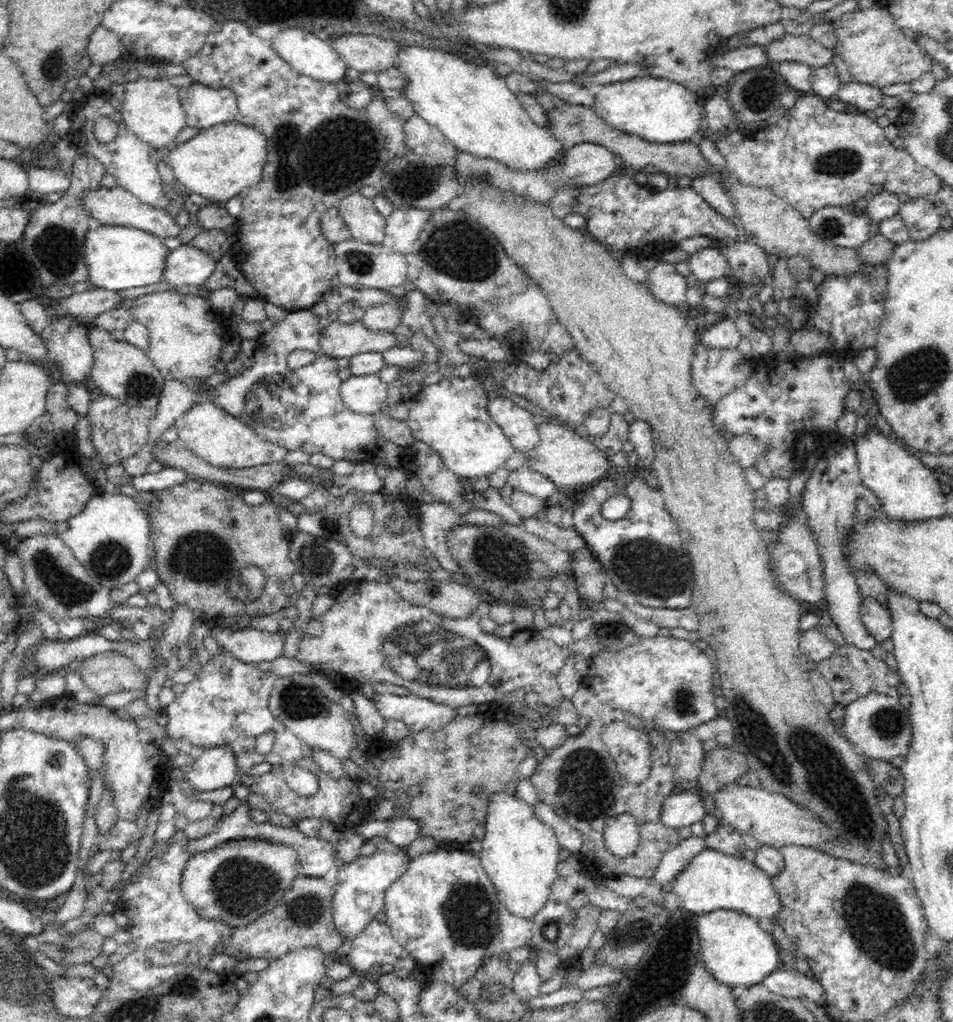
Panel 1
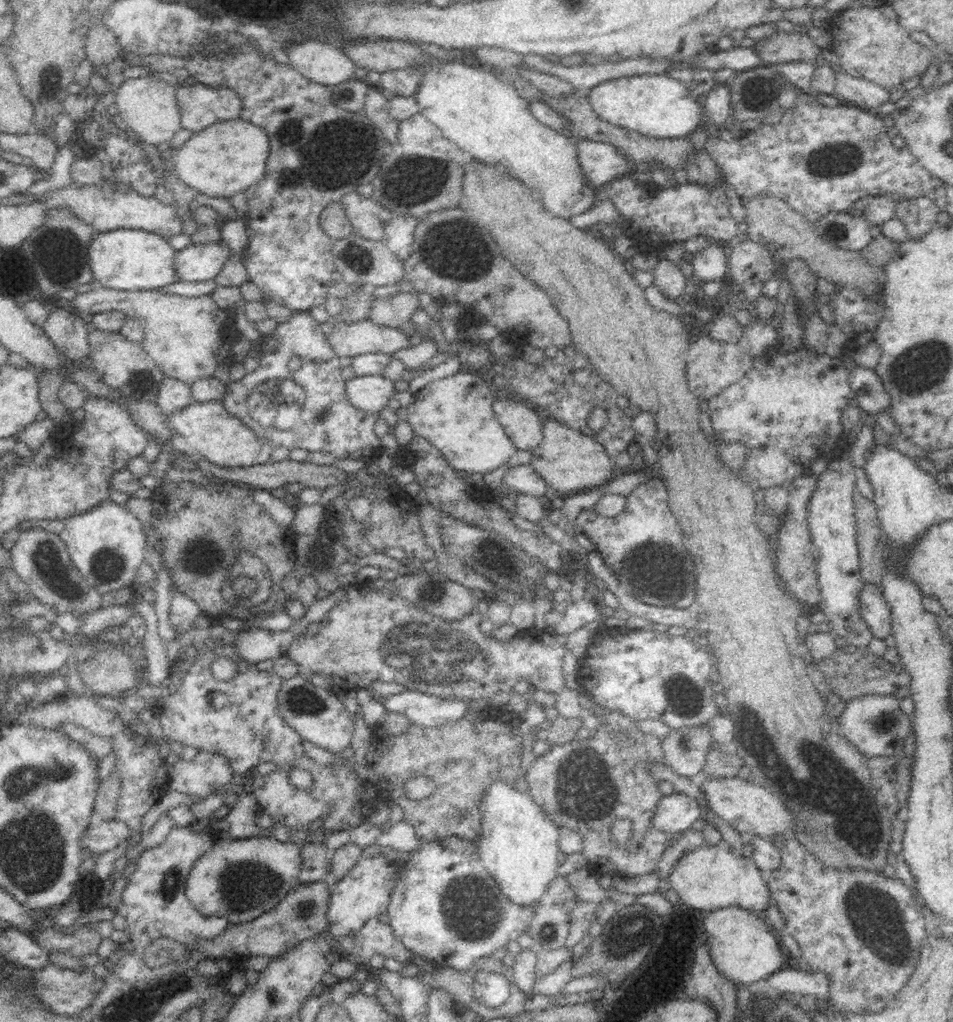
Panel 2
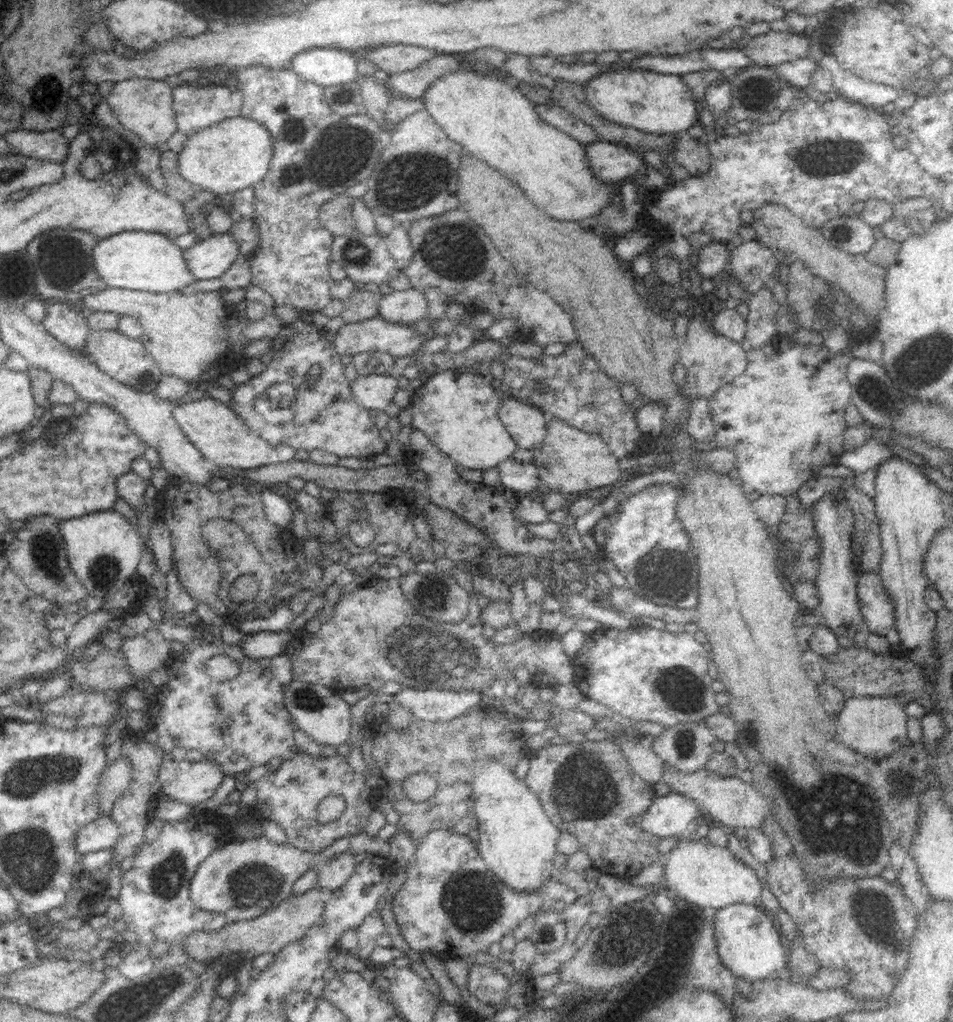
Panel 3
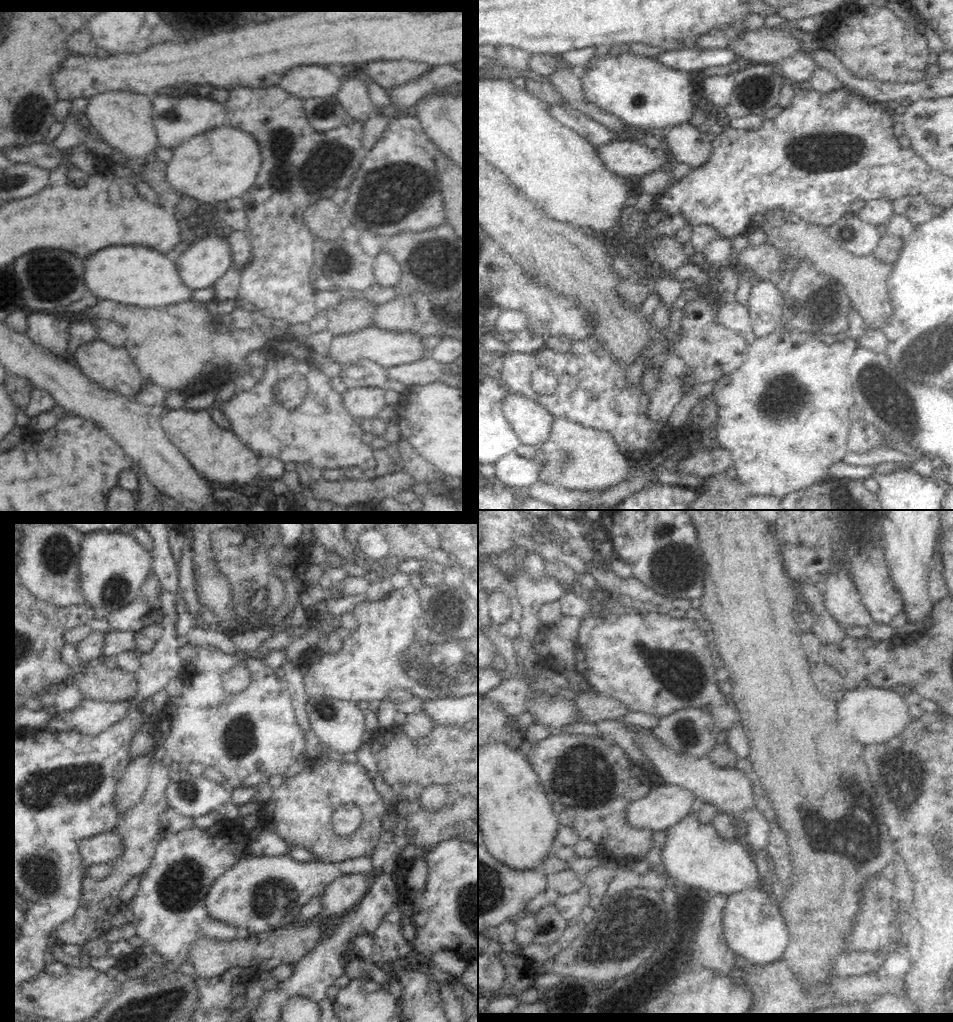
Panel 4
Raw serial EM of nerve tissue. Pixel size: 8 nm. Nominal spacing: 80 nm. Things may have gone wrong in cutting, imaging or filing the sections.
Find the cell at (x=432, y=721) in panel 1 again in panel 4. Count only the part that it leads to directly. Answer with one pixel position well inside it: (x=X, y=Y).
(x=445, y=711)

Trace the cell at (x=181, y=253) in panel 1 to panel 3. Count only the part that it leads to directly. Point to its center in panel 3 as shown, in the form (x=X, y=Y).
(x=210, y=258)

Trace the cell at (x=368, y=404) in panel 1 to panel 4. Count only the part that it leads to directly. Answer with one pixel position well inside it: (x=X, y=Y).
(x=362, y=402)

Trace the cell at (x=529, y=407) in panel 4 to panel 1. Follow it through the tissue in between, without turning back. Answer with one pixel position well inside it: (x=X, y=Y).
(x=521, y=427)

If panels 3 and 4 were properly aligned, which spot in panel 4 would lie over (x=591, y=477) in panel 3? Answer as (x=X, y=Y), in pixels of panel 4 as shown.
(x=593, y=474)

